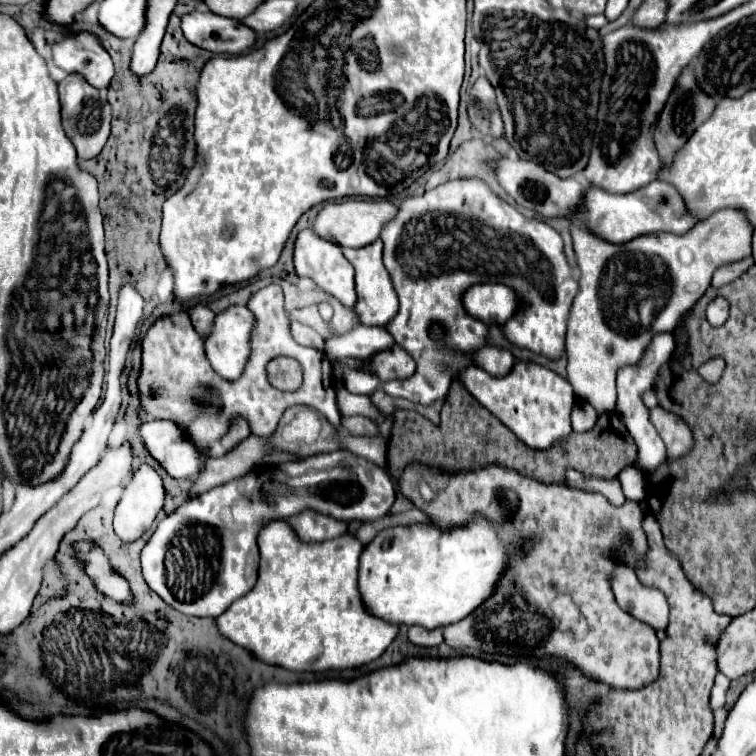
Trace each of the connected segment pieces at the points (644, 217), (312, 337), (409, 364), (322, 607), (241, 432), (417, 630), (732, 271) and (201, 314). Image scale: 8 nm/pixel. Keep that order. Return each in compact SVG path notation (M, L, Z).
M654 180L654 182L650 182L650 186L644 186L642 190L636 190L636 192L624 194L624 196L614 196L614 194L608 194L604 190L590 186L584 196L584 206L586 208L580 218L588 222L590 230L602 234L604 240L614 242L614 244L630 242L638 236L646 236L646 234L654 234L654 232L684 234L690 228L694 228L694 224L700 222L700 218L690 214L690 210L682 202L682 196L678 194L678 190L664 180Z
M290 320L290 334L302 346L312 346L316 350L324 350L324 338L316 334L312 328L306 328L298 320Z
M394 344L378 354L372 354L364 364L362 370L376 374L382 382L386 380L402 380L402 378L410 378L410 374L414 374L416 370L416 362L414 358L410 358L410 354L406 354L406 350L402 350L402 346Z
M274 520L260 530L258 550L262 562L256 586L216 618L220 634L236 646L252 652L254 658L270 666L282 666L290 672L352 670L376 660L398 634L398 626L370 616L360 600L358 560L364 548L350 532L330 542L304 544L296 540L294 530L286 522Z
M238 420L238 424L234 424L234 426L230 428L230 432L222 438L222 448L224 448L224 452L232 450L236 444L240 444L240 442L242 442L244 438L248 438L248 436L250 436L248 426Z
M410 626L408 628L408 640L414 644L414 646L422 646L422 648L436 648L442 644L442 630L436 628L436 630L424 630L420 626Z
M744 258L744 260L732 262L732 264L720 266L720 268L714 272L714 276L712 276L712 286L720 288L720 286L724 286L724 284L730 284L734 278L740 278L752 264L754 264L754 258Z
M196 304L192 308L188 308L188 314L190 314L190 320L192 320L192 326L194 330L200 334L200 336L206 336L210 326L212 326L212 320L214 320L214 312L204 306L204 304Z

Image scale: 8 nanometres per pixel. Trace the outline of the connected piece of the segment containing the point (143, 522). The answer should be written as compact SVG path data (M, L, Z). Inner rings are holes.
M142 464L130 484L124 488L124 494L114 512L114 532L122 542L138 540L154 522L156 514L164 506L164 486L162 478L154 468Z

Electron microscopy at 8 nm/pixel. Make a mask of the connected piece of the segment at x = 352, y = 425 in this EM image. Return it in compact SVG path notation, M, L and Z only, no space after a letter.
M342 416L342 424L346 430L350 430L356 436L376 436L378 434L378 426L364 416L350 416L350 418Z

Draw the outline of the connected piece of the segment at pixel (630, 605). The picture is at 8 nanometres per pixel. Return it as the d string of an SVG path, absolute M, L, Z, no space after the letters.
M620 566L610 576L610 586L616 602L622 610L634 618L650 624L654 630L664 630L668 626L668 602L658 588L644 586L634 570Z

